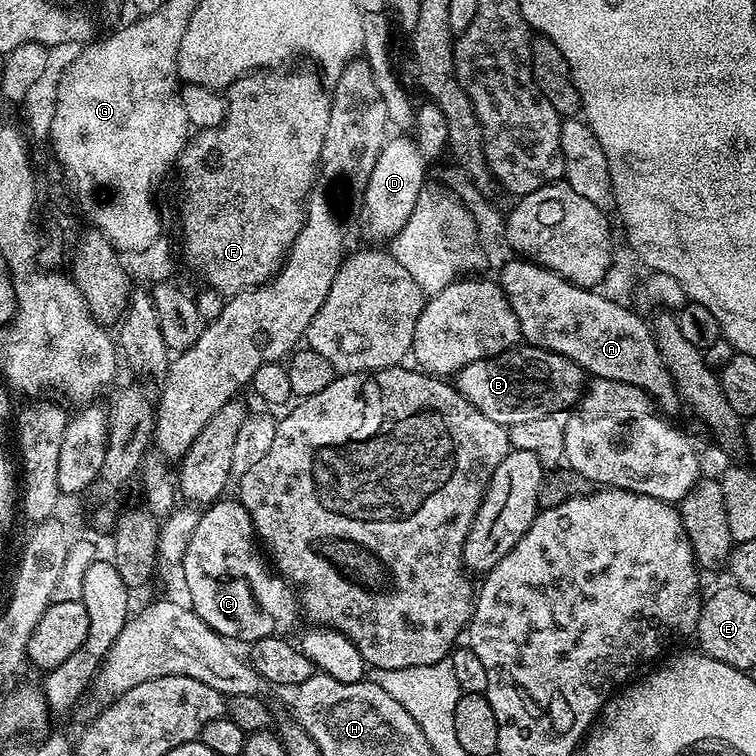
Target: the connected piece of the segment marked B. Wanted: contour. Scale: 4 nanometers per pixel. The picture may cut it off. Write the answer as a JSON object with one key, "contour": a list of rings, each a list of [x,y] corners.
{"contour":[[[513,346],[507,352],[490,357],[489,360],[470,362],[454,377],[454,387],[466,402],[473,404],[490,422],[511,426],[518,422],[530,422],[533,418],[546,418],[553,414],[564,414],[567,408],[579,405],[586,387],[586,372],[574,361],[560,353],[531,346]]]}

